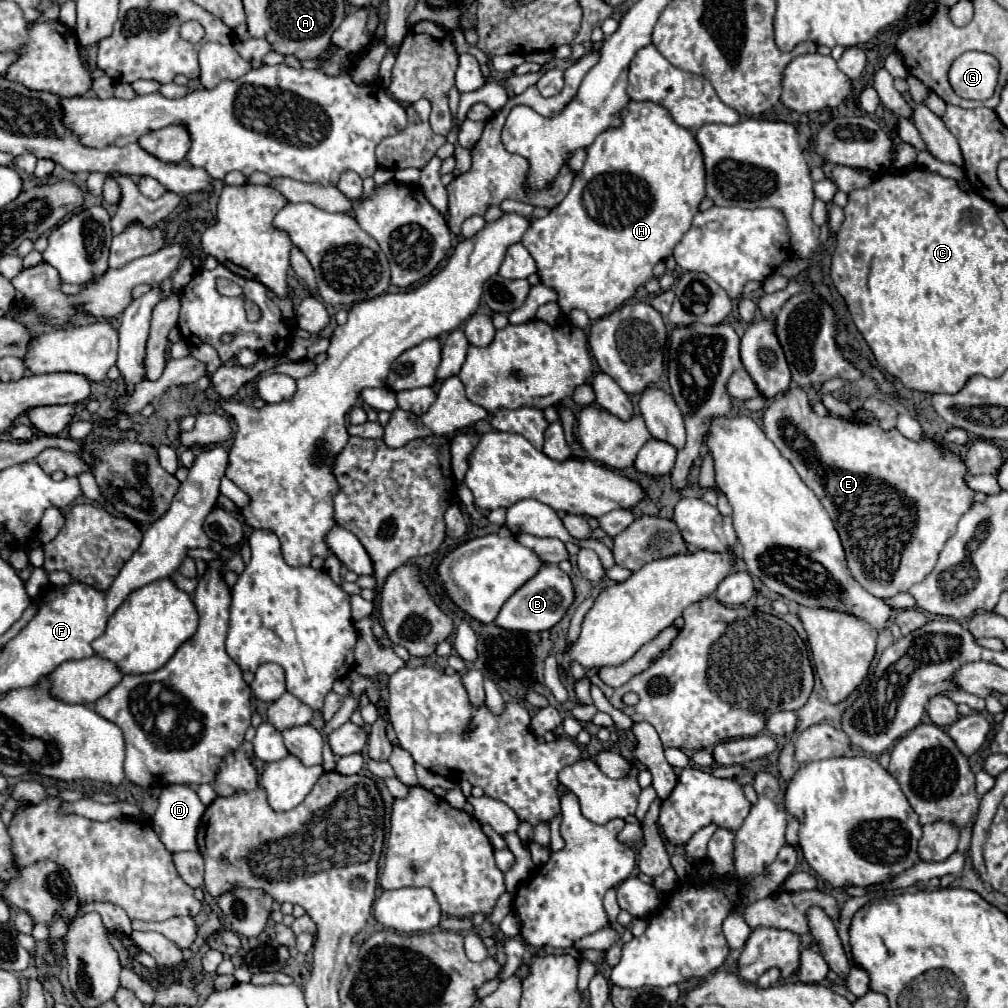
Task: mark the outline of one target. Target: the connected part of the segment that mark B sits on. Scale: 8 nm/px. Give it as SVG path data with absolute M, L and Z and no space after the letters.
M544 564L540 572L532 580L528 580L528 584L518 588L514 596L508 598L508 602L502 606L494 622L506 630L520 630L520 632L550 630L562 620L562 616L572 606L572 602L574 602L574 586L570 576L562 572L558 566Z

